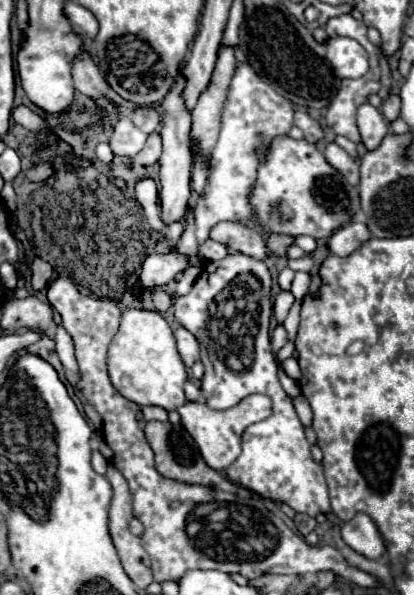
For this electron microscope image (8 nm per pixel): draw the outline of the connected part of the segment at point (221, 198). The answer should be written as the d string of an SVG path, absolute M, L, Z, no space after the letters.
M245 63L241 65L227 91L227 99L221 113L221 133L217 145L211 153L207 185L203 193L199 193L199 201L195 207L197 219L197 243L205 243L209 239L209 231L213 225L221 221L245 221L251 219L249 191L257 177L257 149L267 145L271 137L287 135L293 127L293 105L273 91L267 83L263 83L257 73Z

